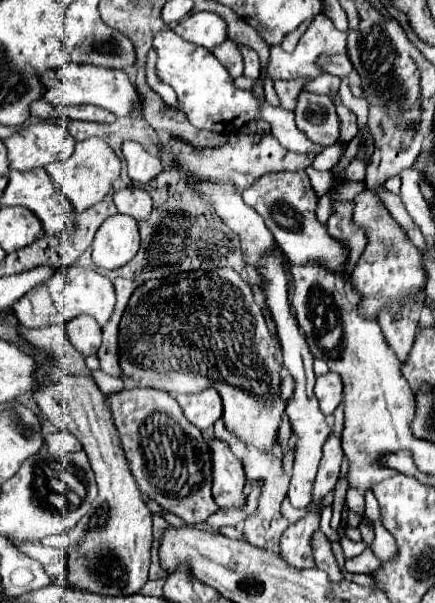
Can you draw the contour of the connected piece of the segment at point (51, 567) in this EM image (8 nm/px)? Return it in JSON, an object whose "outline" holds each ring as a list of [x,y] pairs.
{"outline":[[[17,543],[17,547],[25,555],[39,561],[45,567],[45,573],[49,573],[49,577],[53,577],[55,581],[65,579],[65,575],[67,575],[67,553],[63,549],[45,547],[41,543]]]}

